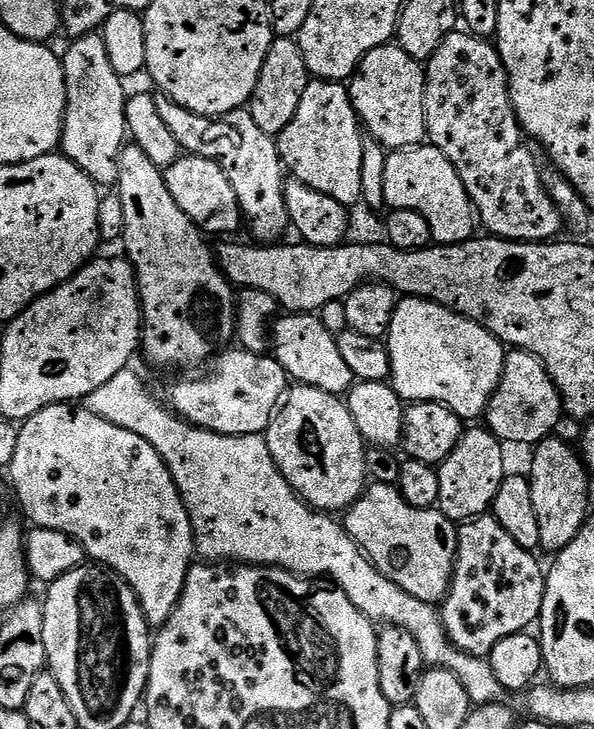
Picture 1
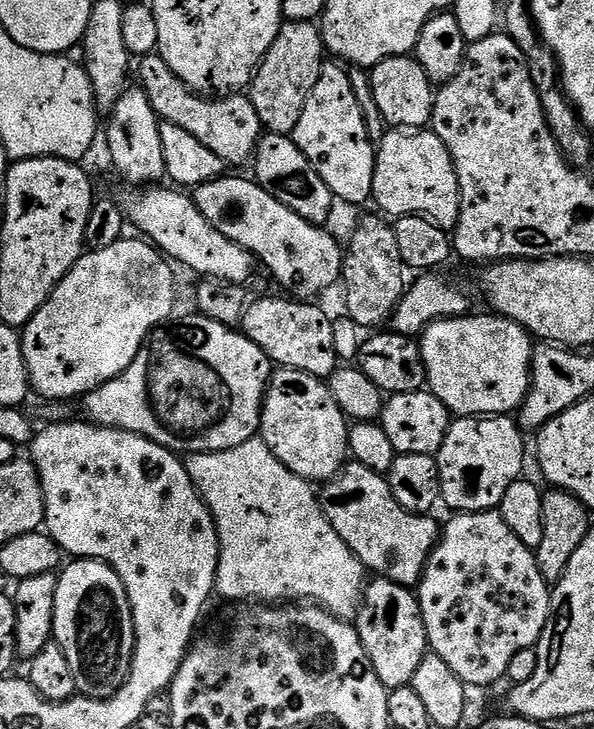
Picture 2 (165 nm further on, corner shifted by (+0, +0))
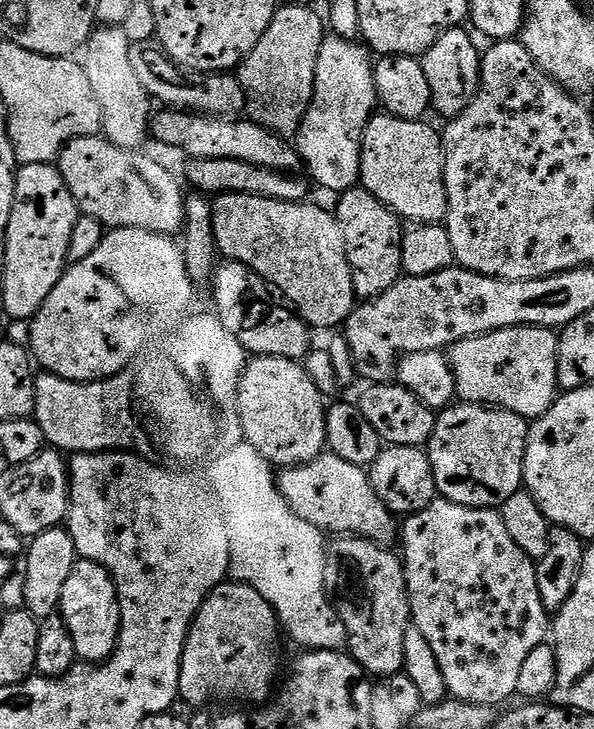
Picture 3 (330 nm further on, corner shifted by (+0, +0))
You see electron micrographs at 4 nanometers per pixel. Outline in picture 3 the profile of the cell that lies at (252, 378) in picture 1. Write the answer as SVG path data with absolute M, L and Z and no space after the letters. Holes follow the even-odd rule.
M189 315L187 319L176 325L170 332L165 332L163 336L157 336L151 342L145 344L143 350L134 357L129 364L117 372L111 378L93 380L87 384L79 384L77 380L67 380L61 376L51 374L40 374L36 378L36 414L35 419L38 426L42 426L42 434L45 441L53 449L64 454L75 454L77 452L107 452L109 450L123 450L137 456L143 456L146 460L151 460L154 464L161 466L171 466L176 470L196 470L199 464L211 465L212 461L222 458L222 454L230 454L234 446L238 446L244 440L244 431L240 421L240 411L238 410L238 390L240 389L240 379L244 373L246 363L246 353L244 347L222 326L219 315L195 316Z

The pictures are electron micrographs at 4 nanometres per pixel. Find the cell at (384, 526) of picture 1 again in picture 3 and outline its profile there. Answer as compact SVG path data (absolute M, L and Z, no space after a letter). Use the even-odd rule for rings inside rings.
M321 454L309 464L298 464L281 471L278 483L290 510L294 510L298 518L306 518L306 522L315 528L328 534L336 532L332 534L360 536L363 540L372 540L385 546L395 545L395 540L397 543L397 517L380 501L378 494L374 494L369 473L354 462L346 462L346 458L331 454Z

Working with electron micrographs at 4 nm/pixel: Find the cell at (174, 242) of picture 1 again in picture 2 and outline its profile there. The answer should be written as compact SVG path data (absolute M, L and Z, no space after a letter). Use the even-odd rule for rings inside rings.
M129 87L107 113L108 156L124 180L136 186L152 186L166 176L166 158L162 158L162 134L159 116L150 106L143 88ZM133 87L133 88L132 88ZM161 179L161 180L160 180Z

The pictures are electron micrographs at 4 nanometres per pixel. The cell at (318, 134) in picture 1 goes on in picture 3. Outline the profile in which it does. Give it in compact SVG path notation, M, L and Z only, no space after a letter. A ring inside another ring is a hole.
M325 35L322 50L318 50L312 101L294 137L294 147L300 153L303 167L308 167L307 175L317 185L342 193L360 184L364 131L377 108L374 60L369 49L356 40Z

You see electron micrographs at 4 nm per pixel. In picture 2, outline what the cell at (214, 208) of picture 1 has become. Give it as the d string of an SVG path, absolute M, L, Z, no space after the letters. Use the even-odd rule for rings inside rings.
M225 174L216 180L199 184L194 189L194 199L202 218L206 218L206 222L210 222L210 226L214 226L218 234L226 234L230 242L238 242L238 246L252 253L263 267L265 264L269 274L285 288L283 291L289 297L301 302L311 301L319 292L326 291L335 280L337 283L341 279L344 266L341 241L332 237L321 225L306 222L306 218L294 214L294 210L282 206L282 202L266 194L266 190L262 190L262 186L256 183L255 179L247 179Z

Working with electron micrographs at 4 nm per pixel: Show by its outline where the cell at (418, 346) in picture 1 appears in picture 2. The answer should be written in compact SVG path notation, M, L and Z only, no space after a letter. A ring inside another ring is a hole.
M469 314L466 316L452 316L448 320L435 320L433 324L428 325L418 337L422 362L424 363L424 378L427 391L432 392L439 400L447 406L449 413L457 417L462 416L502 416L512 414L524 403L524 398L528 393L528 382L532 375L532 350L534 347L533 337L529 336L528 331L521 324L515 324L514 321L506 319L499 314L487 314L488 316L475 316Z

